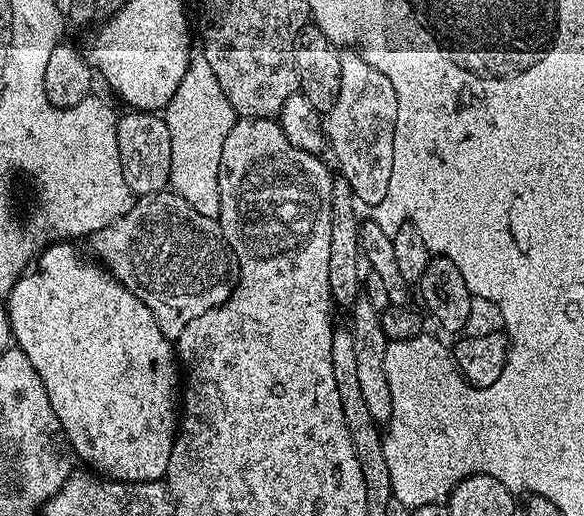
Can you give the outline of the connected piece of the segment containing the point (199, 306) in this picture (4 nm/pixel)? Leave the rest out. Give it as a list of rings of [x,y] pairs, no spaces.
[[[173,191],[139,196],[128,215],[90,234],[88,244],[99,257],[97,260],[101,268],[125,289],[132,291],[132,295],[136,295],[136,299],[140,299],[140,303],[144,303],[148,311],[152,311],[160,331],[168,339],[177,339],[184,327],[192,323],[192,319],[204,315],[209,309],[223,305],[236,284],[236,265],[217,220],[192,211],[185,199]]]

